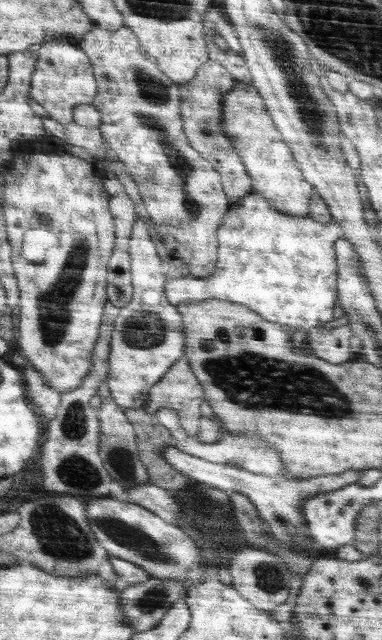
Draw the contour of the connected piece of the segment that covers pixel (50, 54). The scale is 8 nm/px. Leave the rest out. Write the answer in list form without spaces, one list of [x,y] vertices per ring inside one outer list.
[[[58,38],[39,49],[40,57],[32,80],[32,98],[49,113],[49,117],[69,124],[76,120],[75,110],[83,104],[94,105],[100,92],[92,58],[80,47],[79,38]]]

